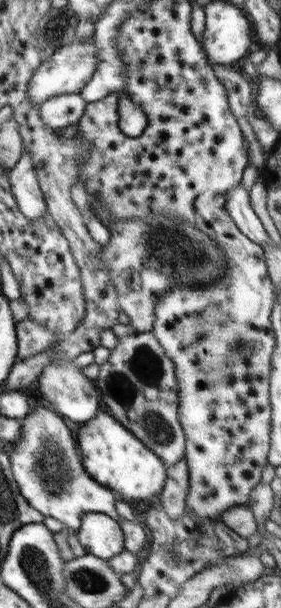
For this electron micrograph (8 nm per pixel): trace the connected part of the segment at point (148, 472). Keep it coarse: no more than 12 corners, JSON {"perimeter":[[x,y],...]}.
{"perimeter":[[99,410],[75,439],[84,469],[129,502],[159,501],[167,468]]}

